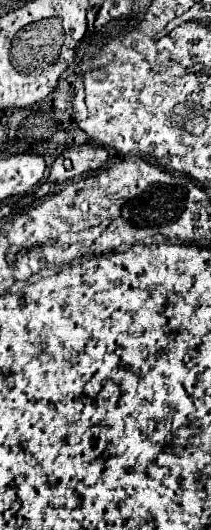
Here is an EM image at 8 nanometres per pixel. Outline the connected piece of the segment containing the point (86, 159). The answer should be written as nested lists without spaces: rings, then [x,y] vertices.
[[[88,144],[74,146],[56,158],[56,162],[50,168],[47,181],[34,192],[34,197],[45,197],[52,193],[56,184],[100,170],[102,166],[106,166],[106,162],[108,162],[108,152],[104,148],[94,148]]]

